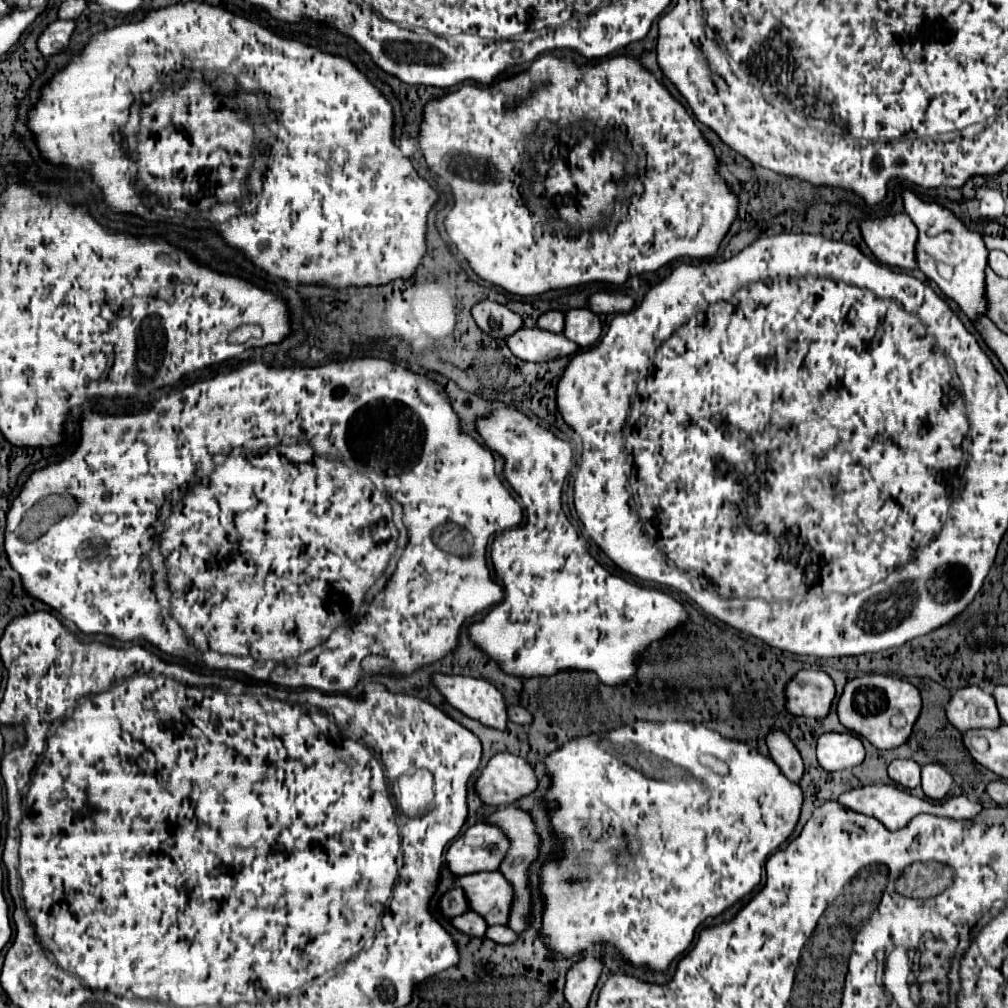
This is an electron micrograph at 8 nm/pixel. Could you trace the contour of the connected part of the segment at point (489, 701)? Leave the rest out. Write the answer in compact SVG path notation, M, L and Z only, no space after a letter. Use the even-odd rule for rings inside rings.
M435 675L435 687L467 717L495 729L505 729L507 705L503 695L487 681L461 675Z

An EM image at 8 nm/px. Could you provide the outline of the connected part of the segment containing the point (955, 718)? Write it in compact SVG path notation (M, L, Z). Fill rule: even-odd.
M975 685L955 689L945 713L951 725L955 725L959 731L993 729L1001 723L993 695Z

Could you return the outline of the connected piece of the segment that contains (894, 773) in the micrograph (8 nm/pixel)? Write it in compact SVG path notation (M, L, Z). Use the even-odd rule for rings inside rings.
M895 759L889 765L889 777L905 789L915 789L921 781L921 767L913 759Z

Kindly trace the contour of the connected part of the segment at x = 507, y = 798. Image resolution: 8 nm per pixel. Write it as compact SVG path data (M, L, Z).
M497 753L475 781L475 791L483 803L501 807L535 791L537 779L531 765L513 753Z

